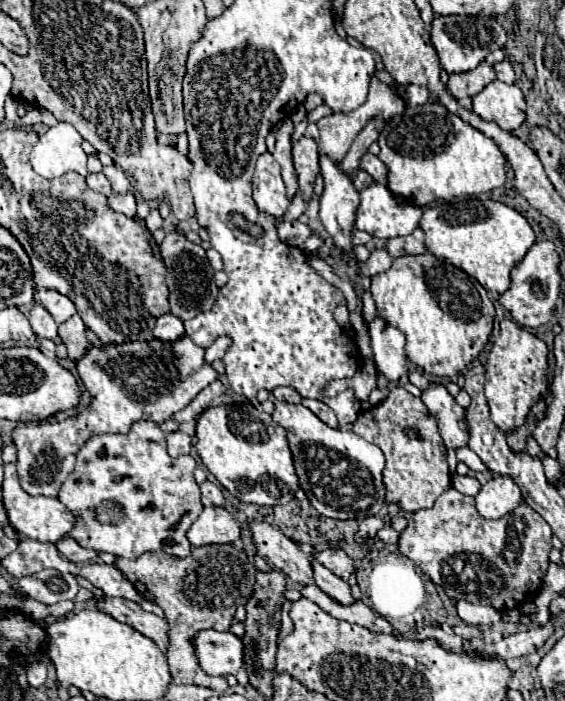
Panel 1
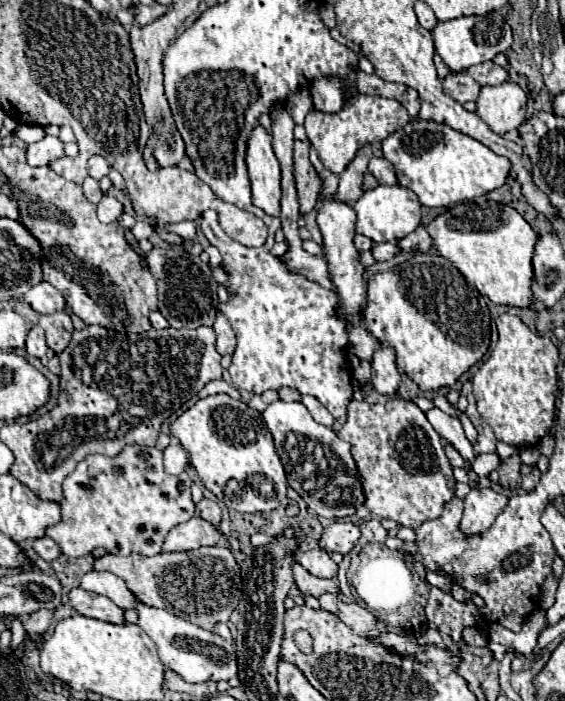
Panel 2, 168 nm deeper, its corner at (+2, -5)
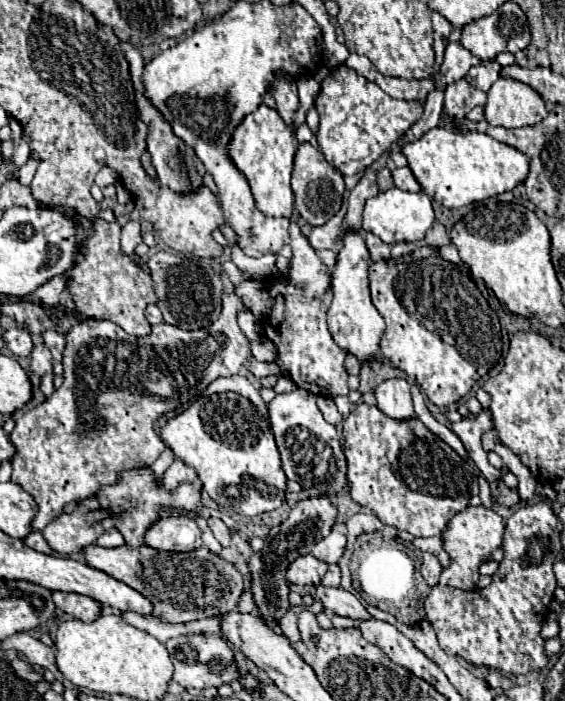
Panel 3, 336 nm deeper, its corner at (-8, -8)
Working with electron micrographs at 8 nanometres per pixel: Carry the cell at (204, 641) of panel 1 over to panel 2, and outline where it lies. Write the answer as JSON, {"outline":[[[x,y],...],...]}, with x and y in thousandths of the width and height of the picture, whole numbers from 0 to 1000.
{"outline":[[[244,860],[244,892],[262,903],[262,909],[276,917],[280,934],[294,951],[322,963],[333,974],[361,974],[361,971],[389,971],[411,969],[421,963],[418,946],[418,926],[407,914],[393,912],[382,903],[372,903],[329,883],[319,883],[290,869],[262,866]]]}

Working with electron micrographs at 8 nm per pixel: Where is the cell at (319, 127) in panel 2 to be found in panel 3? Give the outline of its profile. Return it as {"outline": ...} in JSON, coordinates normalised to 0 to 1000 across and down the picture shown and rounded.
{"outline":[[[570,91],[563,94],[556,111],[566,120],[566,131],[556,146],[566,163],[566,177],[556,194],[573,225],[609,251],[644,245],[747,165],[743,146],[690,140],[673,123],[651,117],[609,91],[591,100]]]}

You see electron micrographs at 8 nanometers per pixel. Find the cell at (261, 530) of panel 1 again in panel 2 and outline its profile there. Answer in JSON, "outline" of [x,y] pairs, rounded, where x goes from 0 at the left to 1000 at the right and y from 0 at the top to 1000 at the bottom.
{"outline":[[[527,800],[517,803],[517,820],[520,820],[520,829],[527,835],[527,840],[535,843],[535,849],[552,849],[552,852],[566,852],[570,846],[598,846],[598,837],[595,837],[595,829],[588,826],[566,826],[566,823],[556,823],[552,817],[538,815],[538,809],[531,809]]]}

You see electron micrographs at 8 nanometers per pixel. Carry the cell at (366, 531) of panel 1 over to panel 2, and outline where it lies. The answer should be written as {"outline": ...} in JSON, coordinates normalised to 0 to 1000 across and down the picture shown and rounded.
{"outline":[[[595,743],[573,755],[566,780],[581,789],[619,789],[637,769],[637,752],[619,743]]]}

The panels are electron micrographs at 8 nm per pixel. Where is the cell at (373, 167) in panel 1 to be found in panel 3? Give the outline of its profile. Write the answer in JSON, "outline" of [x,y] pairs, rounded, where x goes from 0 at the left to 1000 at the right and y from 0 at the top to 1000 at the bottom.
{"outline":[[[722,237],[701,240],[701,243],[694,245],[694,251],[697,251],[701,268],[719,271],[719,274],[747,274],[747,265],[740,262],[740,257],[733,254],[733,248],[729,248],[729,243],[726,243]]]}

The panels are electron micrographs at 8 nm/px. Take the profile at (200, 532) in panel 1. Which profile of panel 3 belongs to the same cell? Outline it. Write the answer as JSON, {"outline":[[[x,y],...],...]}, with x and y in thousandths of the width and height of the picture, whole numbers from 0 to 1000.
{"outline":[[[294,736],[280,739],[265,756],[255,762],[255,776],[276,785],[301,785],[301,787],[336,787],[358,779],[354,756],[343,739],[333,736]]]}

